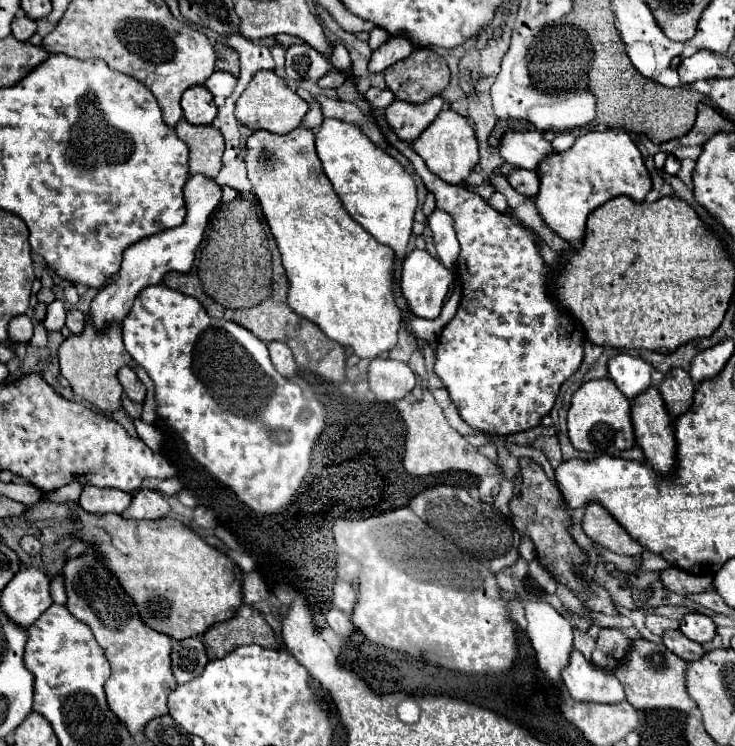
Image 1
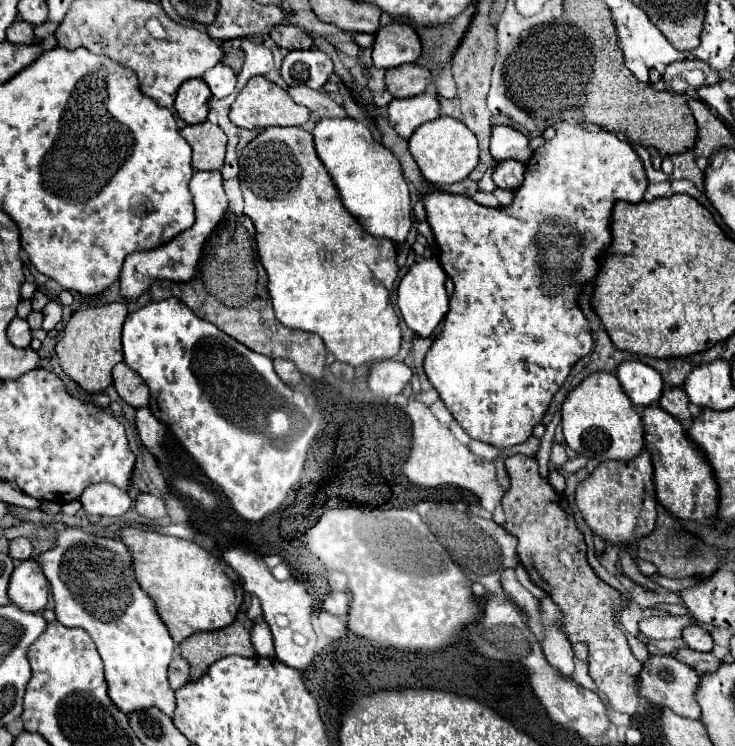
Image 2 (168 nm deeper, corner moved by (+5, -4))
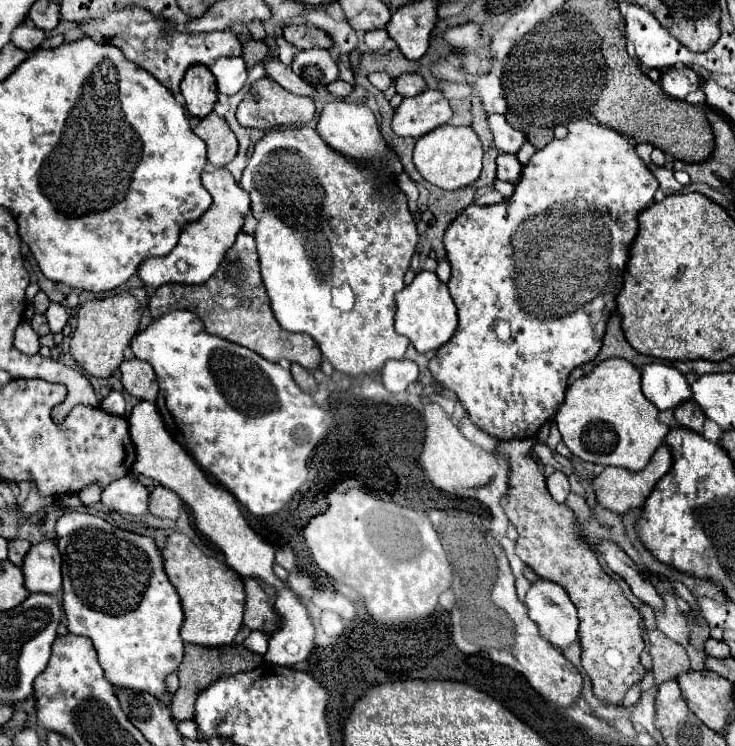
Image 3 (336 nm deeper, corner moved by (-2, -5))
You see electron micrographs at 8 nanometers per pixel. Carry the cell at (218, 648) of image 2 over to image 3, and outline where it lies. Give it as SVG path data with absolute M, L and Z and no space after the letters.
M186 643L184 659L178 667L180 689L172 697L172 717L174 719L192 719L194 717L194 701L202 689L206 689L212 681L220 679L226 673L238 673L254 669L264 661L262 655L246 649L244 645L222 645L222 647L204 647L204 645L190 645Z

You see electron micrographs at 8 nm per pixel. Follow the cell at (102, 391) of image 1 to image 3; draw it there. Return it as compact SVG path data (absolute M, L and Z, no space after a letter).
M142 287L122 291L108 299L86 301L78 311L78 327L70 339L72 359L92 377L110 377L124 361L124 349L138 331L146 303L146 291Z

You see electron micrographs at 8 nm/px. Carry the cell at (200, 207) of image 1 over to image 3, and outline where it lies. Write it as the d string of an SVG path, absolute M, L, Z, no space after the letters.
M216 169L212 173L202 173L202 185L212 195L210 209L194 223L182 229L178 245L164 257L150 257L140 263L138 277L146 287L158 289L166 283L206 283L220 267L226 249L234 243L238 231L244 225L242 213L250 209L250 195L234 181L228 169Z

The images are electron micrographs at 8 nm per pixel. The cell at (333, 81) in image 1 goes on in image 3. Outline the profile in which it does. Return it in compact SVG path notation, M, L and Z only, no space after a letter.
M338 79L338 81L334 81L334 83L328 85L328 91L330 91L332 95L336 95L336 97L348 97L348 95L352 93L352 85Z

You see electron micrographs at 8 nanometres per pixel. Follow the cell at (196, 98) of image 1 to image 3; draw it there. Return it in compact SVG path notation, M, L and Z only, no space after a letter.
M194 65L188 69L182 81L182 95L186 99L186 109L192 117L206 117L212 113L218 99L218 89L214 75L204 65Z

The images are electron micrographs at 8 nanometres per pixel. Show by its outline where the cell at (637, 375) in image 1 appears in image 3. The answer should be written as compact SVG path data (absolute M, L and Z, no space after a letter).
M648 363L642 367L642 393L658 409L674 409L692 397L684 375L664 363Z

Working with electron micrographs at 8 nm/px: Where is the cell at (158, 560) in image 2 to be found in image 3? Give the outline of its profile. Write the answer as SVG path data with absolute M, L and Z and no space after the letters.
M172 533L166 539L166 545L160 549L164 557L164 571L168 579L174 583L176 593L182 601L184 623L180 635L186 643L198 645L230 645L242 625L244 613L244 581L238 573L234 573L226 563L220 563L214 557L202 553L188 535Z

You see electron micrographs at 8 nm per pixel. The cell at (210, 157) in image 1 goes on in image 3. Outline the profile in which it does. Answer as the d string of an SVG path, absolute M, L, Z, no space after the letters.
M210 113L208 117L204 117L194 127L194 133L200 135L200 139L206 143L206 149L208 149L206 157L208 157L208 163L212 163L214 167L224 167L234 159L238 151L238 141L232 129L228 127L228 123L216 113Z

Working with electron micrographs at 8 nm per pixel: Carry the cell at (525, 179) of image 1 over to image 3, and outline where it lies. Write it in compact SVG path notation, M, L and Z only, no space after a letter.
M498 155L498 179L508 183L518 183L522 175L522 163L516 159L516 155Z

